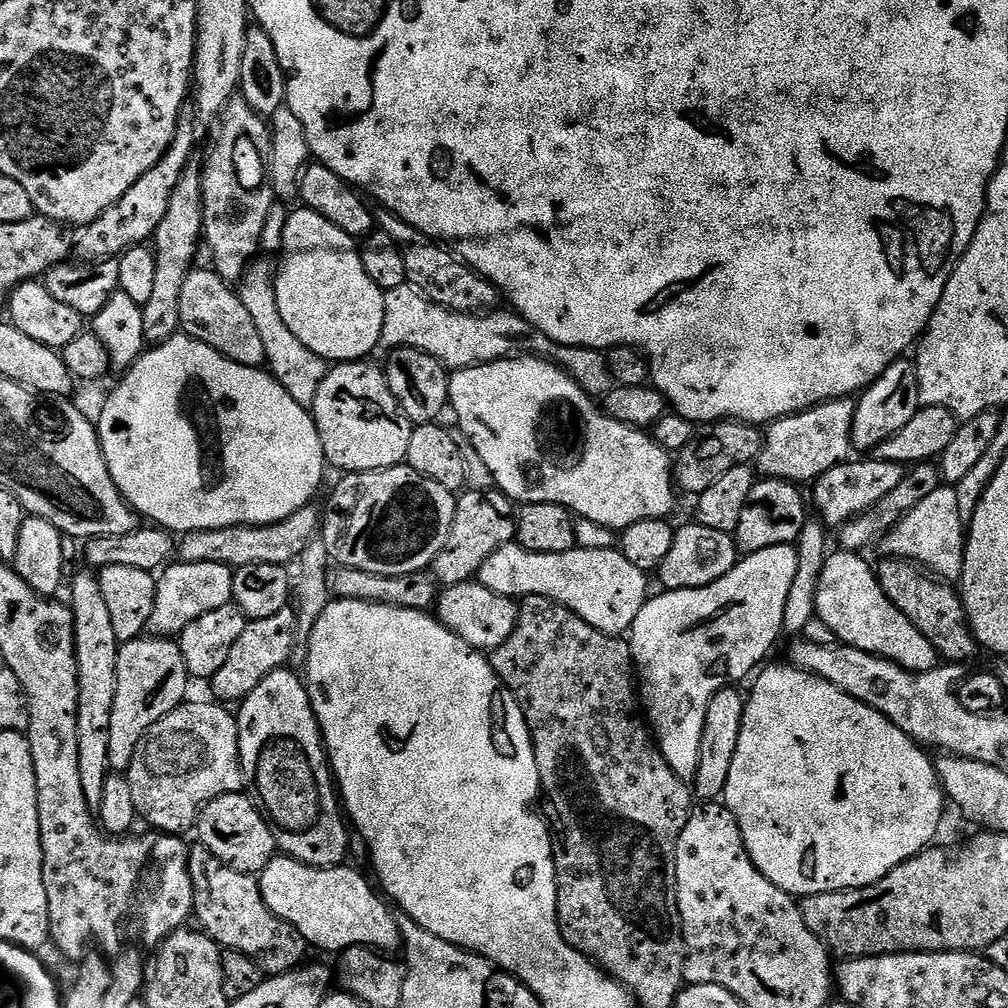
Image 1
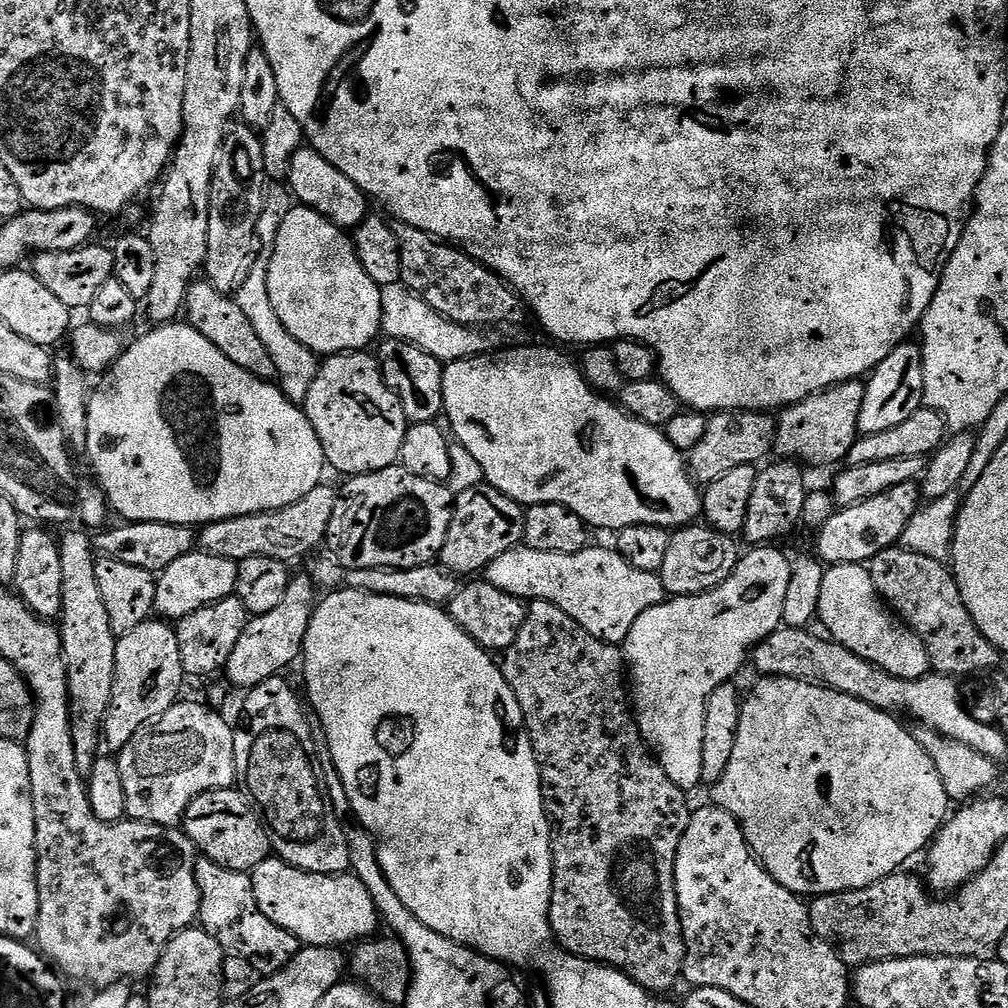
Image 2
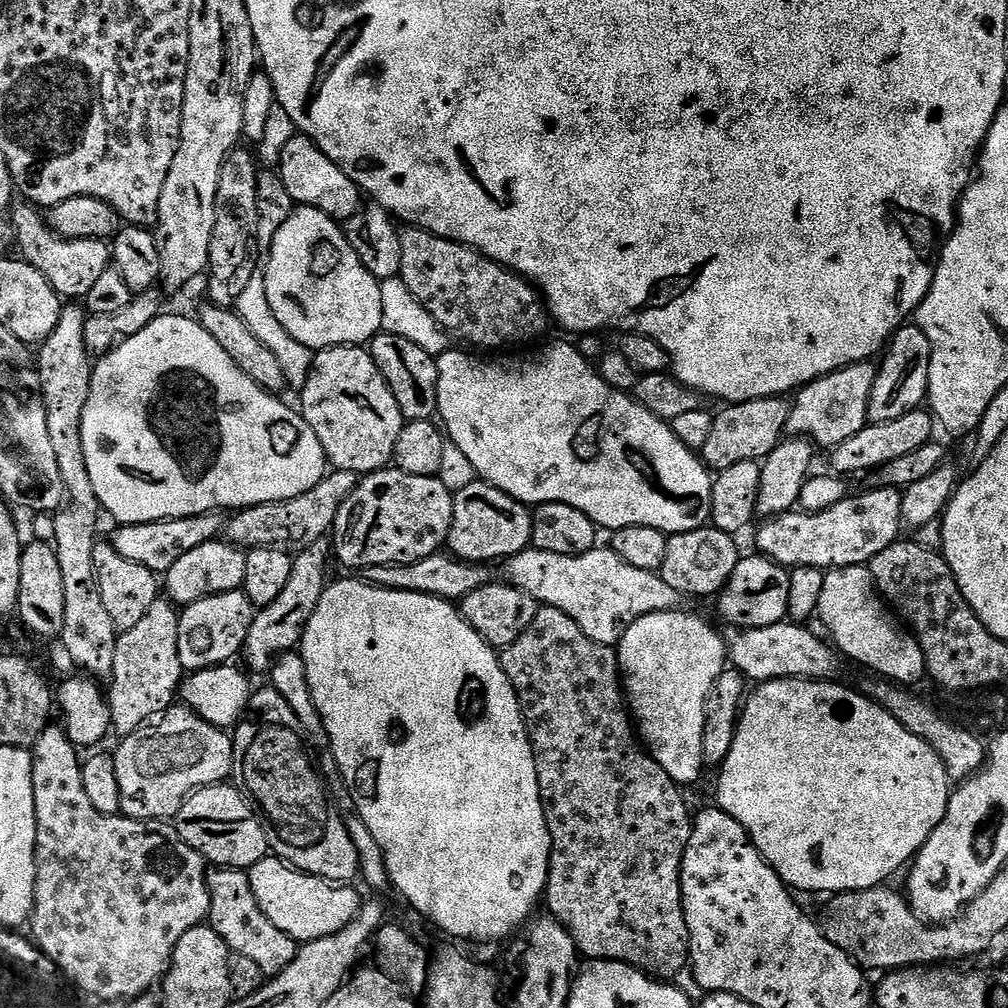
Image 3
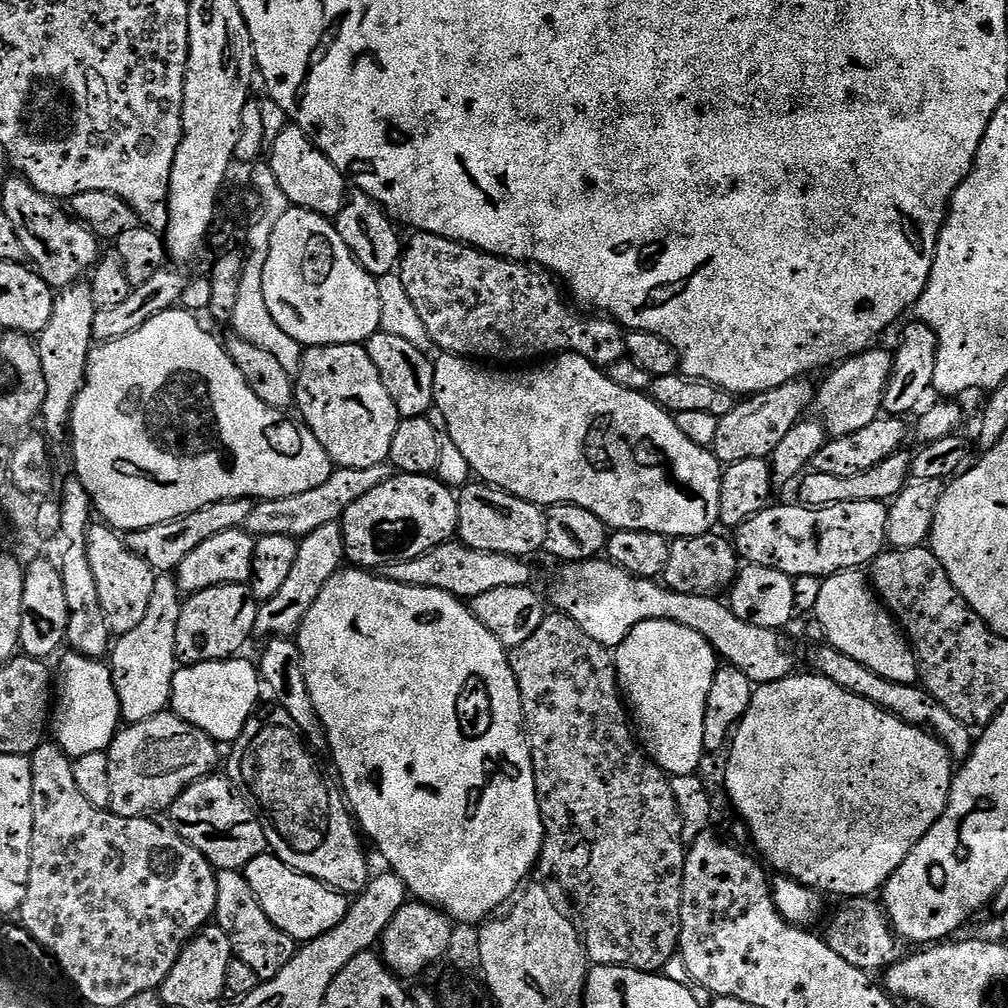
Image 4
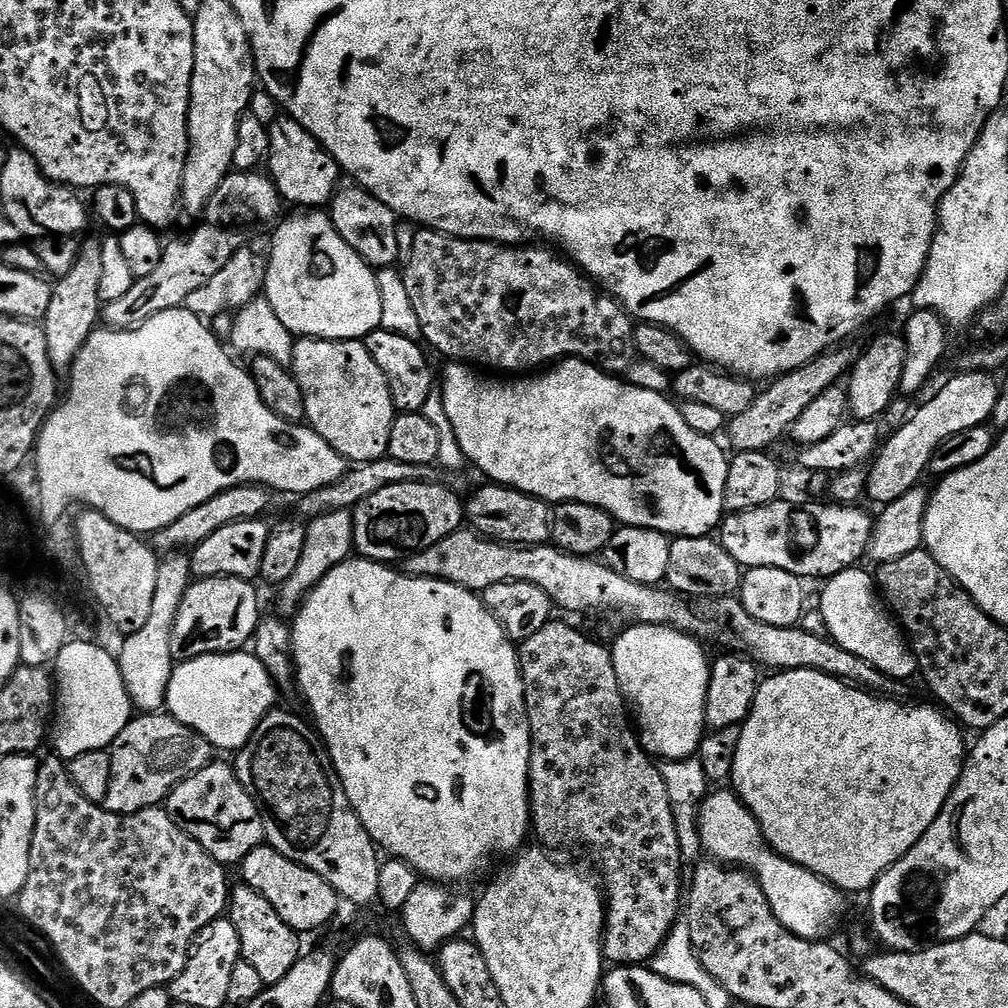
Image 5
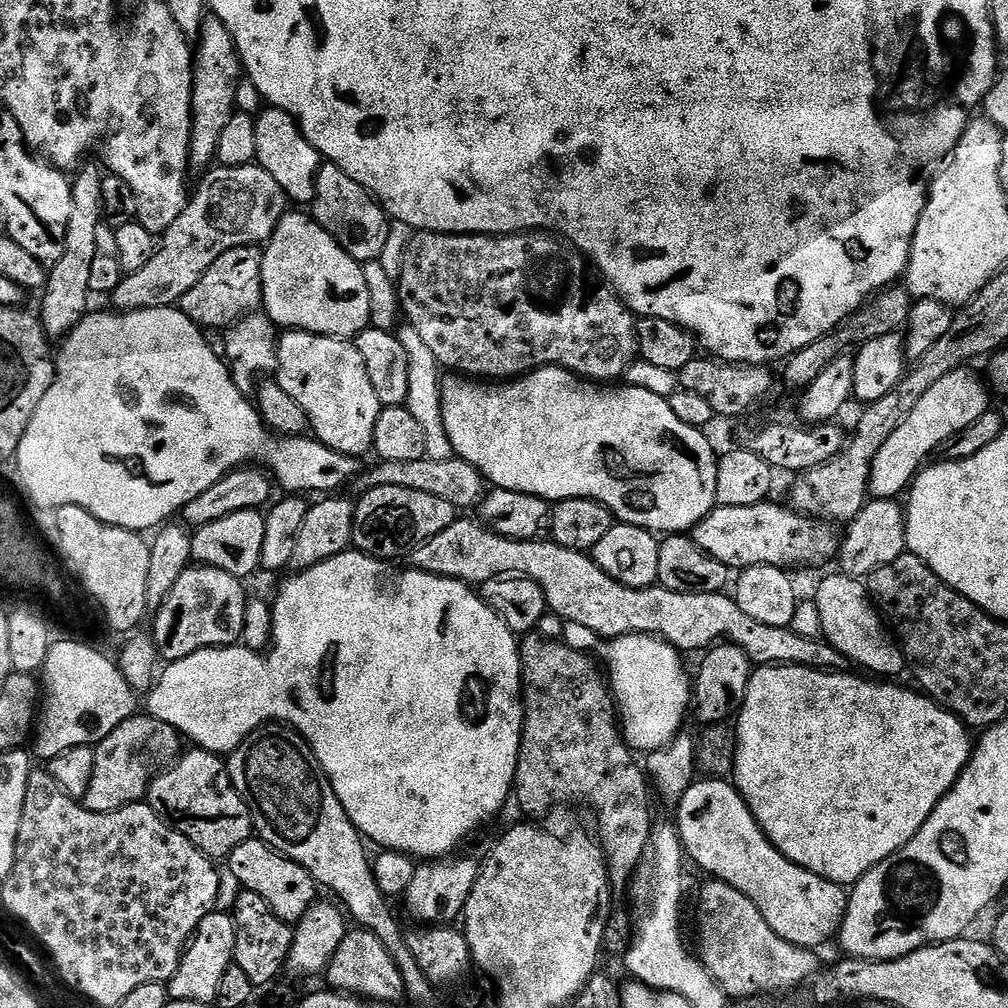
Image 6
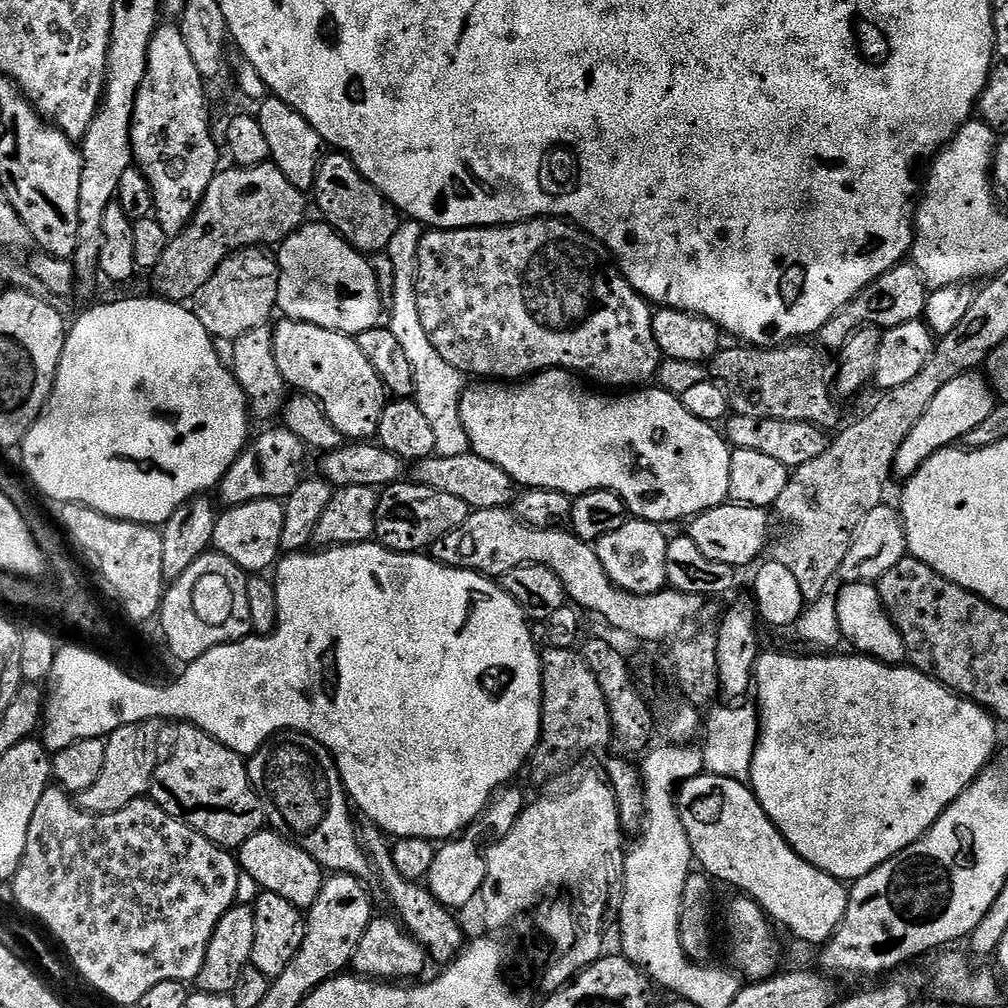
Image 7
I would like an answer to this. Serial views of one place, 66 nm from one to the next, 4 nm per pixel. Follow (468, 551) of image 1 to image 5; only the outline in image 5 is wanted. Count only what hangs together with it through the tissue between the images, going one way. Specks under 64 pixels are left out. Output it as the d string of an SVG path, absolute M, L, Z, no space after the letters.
M485 485L466 500L466 520L475 531L487 539L513 546L544 546L549 543L552 518L545 501L504 485Z

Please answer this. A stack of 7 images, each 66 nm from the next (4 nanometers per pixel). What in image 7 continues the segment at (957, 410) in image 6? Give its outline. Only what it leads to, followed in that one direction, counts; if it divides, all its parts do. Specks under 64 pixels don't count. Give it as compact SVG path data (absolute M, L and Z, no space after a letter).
M978 372L960 374L958 378L944 384L938 394L922 414L920 420L910 430L895 456L893 475L907 480L941 449L951 447L961 441L970 430L984 422L996 405L995 393L989 387L987 379Z

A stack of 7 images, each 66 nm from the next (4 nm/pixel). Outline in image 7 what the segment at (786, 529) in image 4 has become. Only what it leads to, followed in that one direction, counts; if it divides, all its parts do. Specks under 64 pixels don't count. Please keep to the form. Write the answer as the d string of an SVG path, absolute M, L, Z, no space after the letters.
M725 502L719 504L717 508L711 508L691 517L686 535L694 542L694 546L698 546L698 550L702 550L702 554L706 554L706 558L714 558L714 562L726 562L726 566L743 570L747 564L755 565L761 559L759 556L763 552L765 555L766 545L769 543L768 527L772 524L771 519L773 520L773 517L769 509Z

